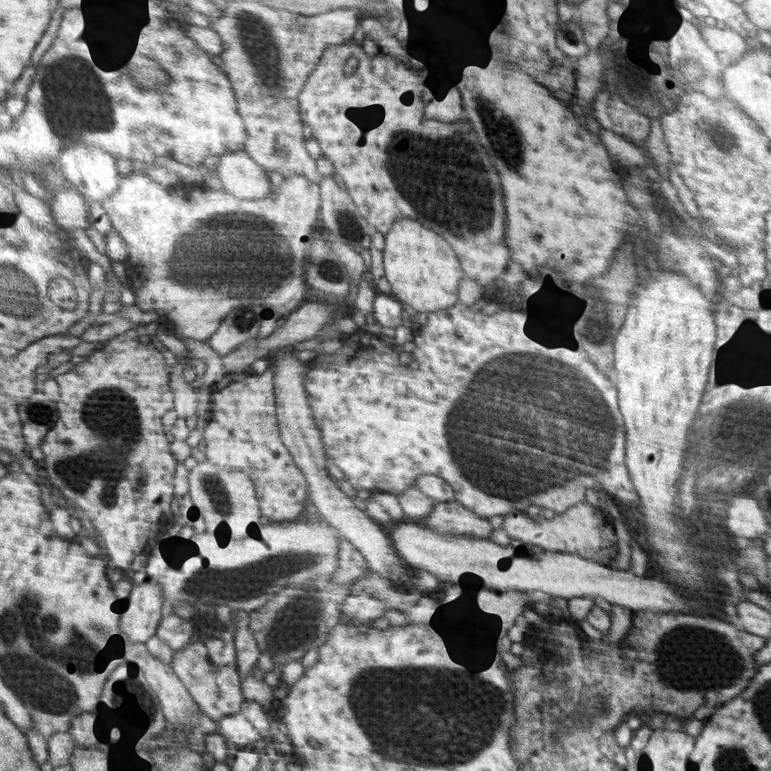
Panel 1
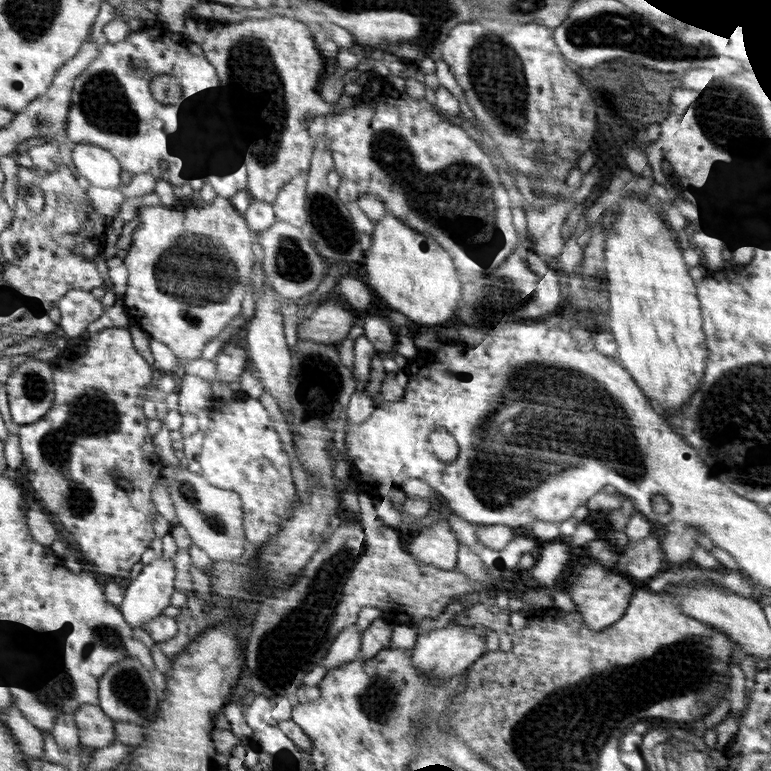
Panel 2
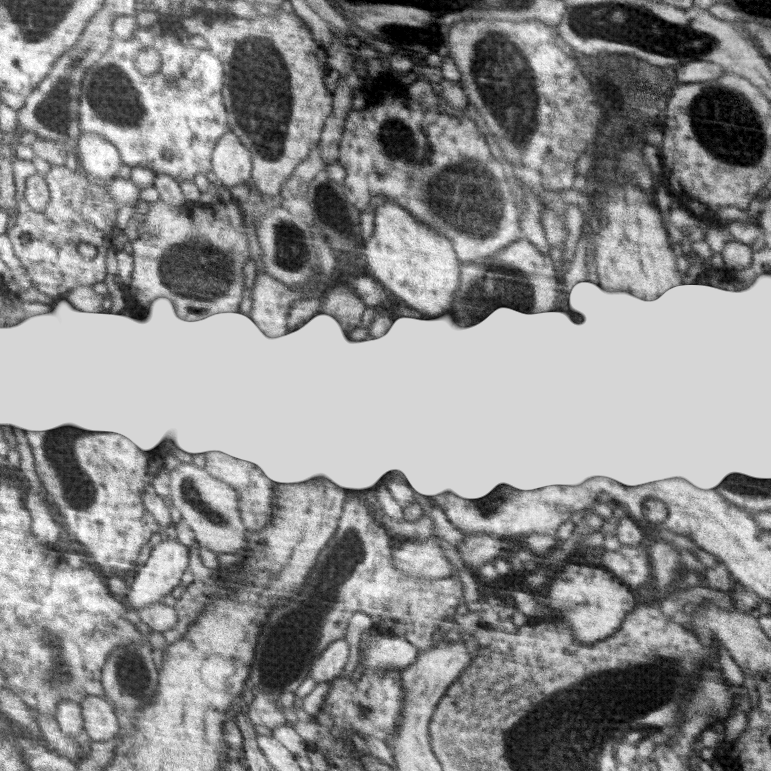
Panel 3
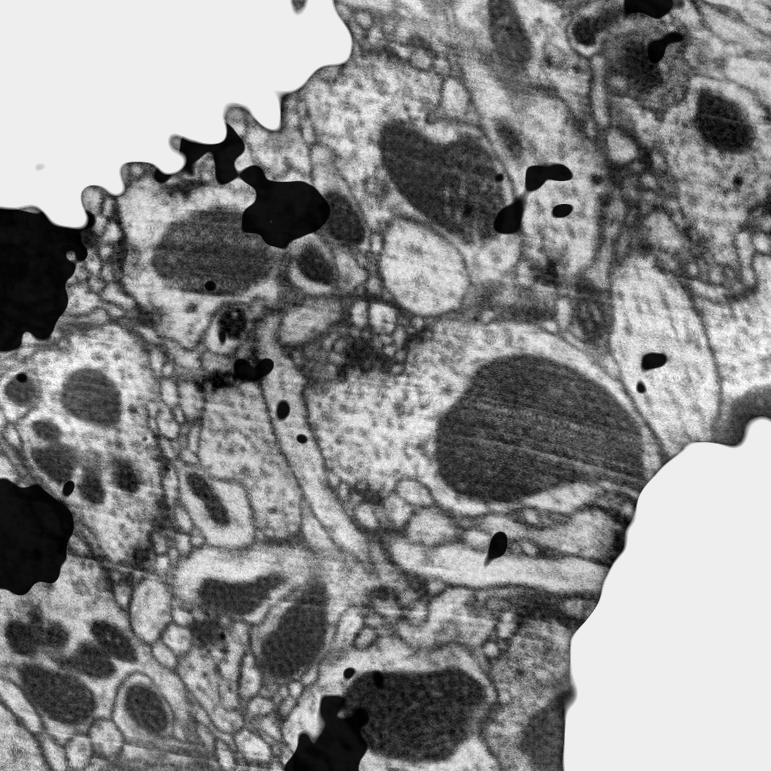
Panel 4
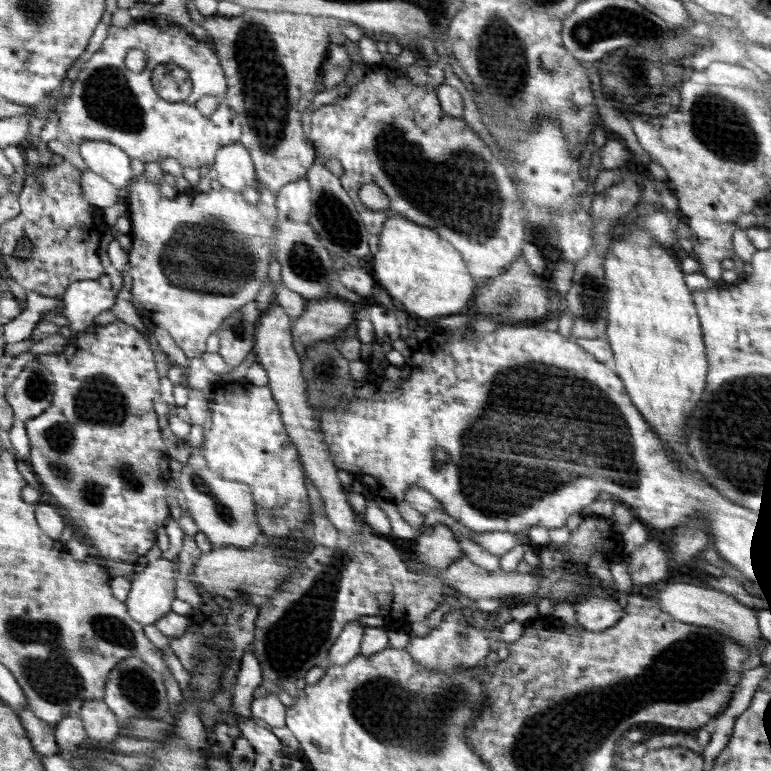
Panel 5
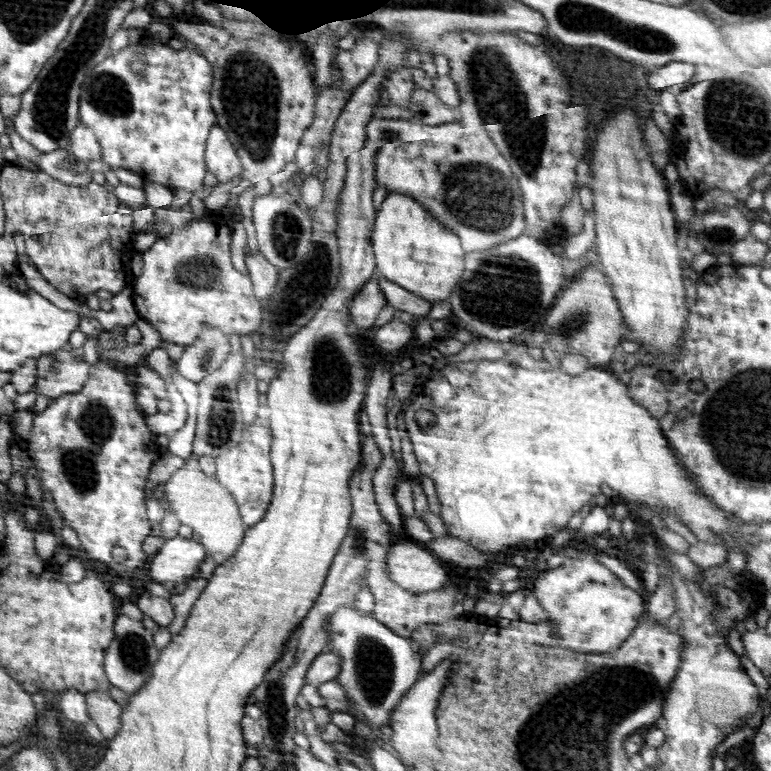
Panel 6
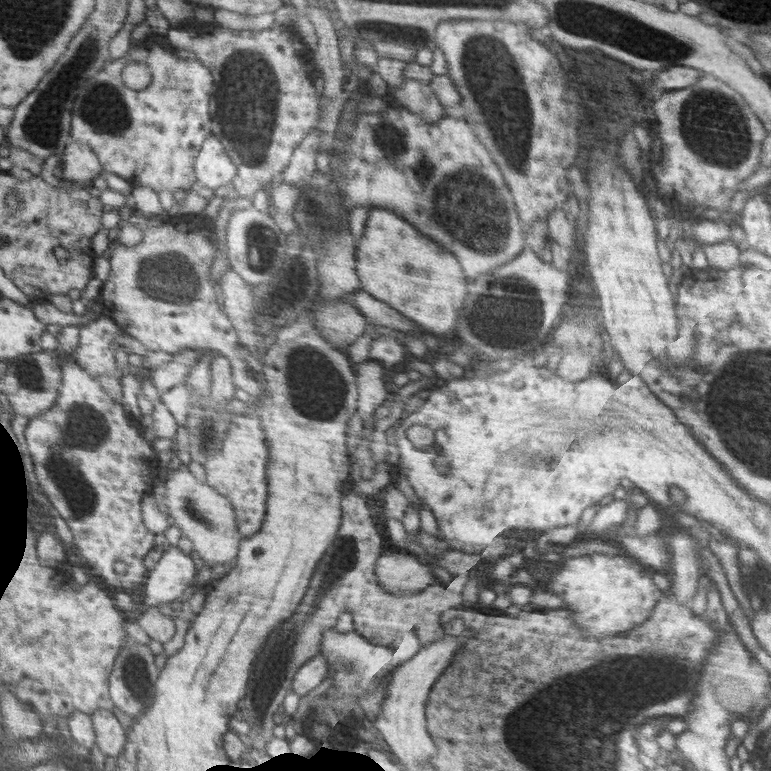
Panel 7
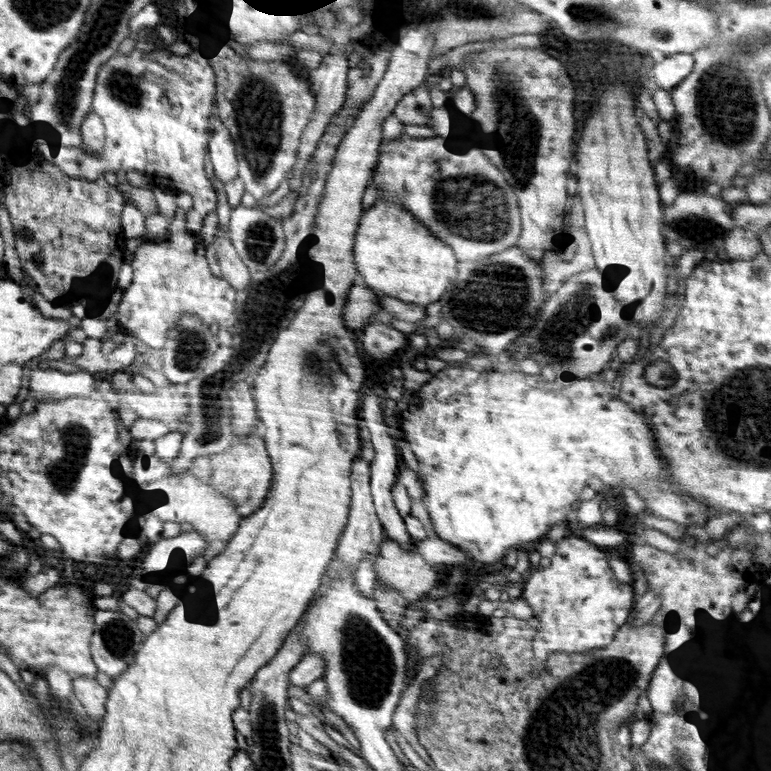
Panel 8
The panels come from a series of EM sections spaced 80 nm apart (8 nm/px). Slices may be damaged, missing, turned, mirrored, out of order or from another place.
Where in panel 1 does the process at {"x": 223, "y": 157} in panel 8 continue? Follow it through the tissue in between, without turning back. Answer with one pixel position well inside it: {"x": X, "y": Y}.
{"x": 243, "y": 176}

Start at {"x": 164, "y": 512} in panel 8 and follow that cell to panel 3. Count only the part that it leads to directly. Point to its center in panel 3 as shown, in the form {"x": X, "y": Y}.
{"x": 211, "y": 509}

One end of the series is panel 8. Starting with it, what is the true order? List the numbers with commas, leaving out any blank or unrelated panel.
8, 6, 7, 3, 2, 5, 4, 1

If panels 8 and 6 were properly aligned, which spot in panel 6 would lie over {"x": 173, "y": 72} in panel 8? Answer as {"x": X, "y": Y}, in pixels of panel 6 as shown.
{"x": 163, "y": 69}

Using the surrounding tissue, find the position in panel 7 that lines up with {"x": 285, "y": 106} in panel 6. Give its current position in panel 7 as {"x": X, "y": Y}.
{"x": 281, "y": 109}

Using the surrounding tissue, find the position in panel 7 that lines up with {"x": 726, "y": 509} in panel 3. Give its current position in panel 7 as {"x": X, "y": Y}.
{"x": 751, "y": 495}

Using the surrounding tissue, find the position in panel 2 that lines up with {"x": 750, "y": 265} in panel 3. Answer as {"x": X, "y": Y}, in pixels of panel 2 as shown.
{"x": 755, "y": 258}

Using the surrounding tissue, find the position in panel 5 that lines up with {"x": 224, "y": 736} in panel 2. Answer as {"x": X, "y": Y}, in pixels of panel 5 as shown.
{"x": 229, "y": 729}

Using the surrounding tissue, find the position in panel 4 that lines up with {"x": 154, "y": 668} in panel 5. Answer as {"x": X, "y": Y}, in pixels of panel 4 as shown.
{"x": 158, "y": 682}

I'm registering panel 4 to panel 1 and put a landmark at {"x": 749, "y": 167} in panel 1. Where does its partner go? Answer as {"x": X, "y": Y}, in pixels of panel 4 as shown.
{"x": 743, "y": 159}

